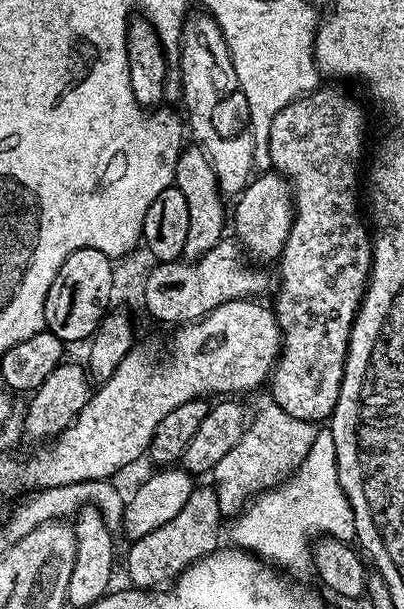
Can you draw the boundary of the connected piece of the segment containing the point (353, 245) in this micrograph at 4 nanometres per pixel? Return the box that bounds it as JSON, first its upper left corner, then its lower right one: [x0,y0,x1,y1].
[267,86,373,422]

